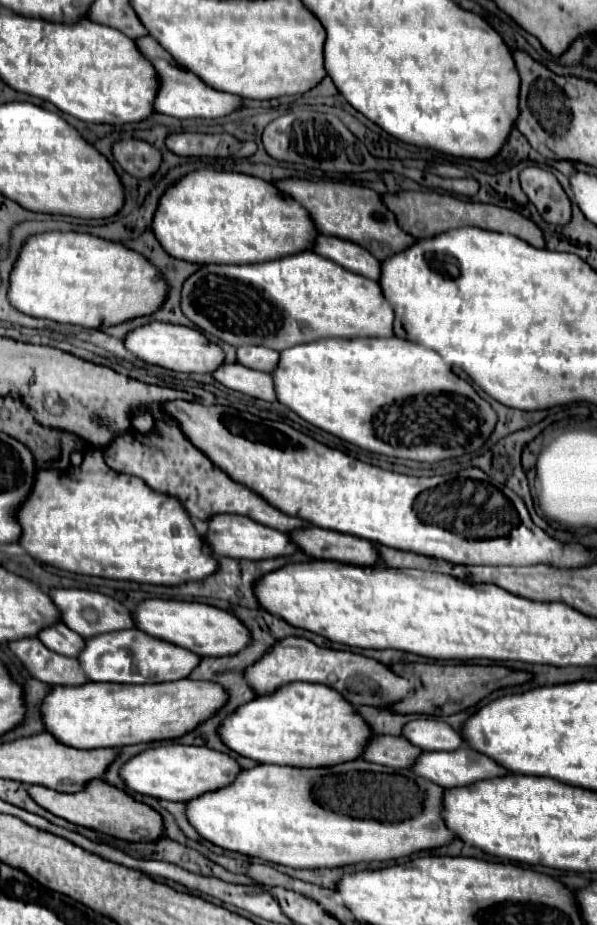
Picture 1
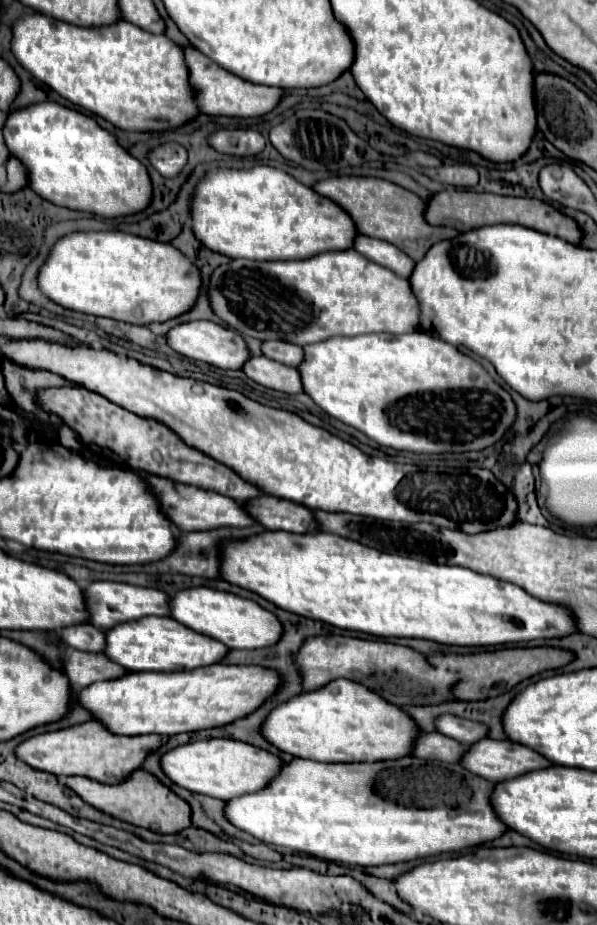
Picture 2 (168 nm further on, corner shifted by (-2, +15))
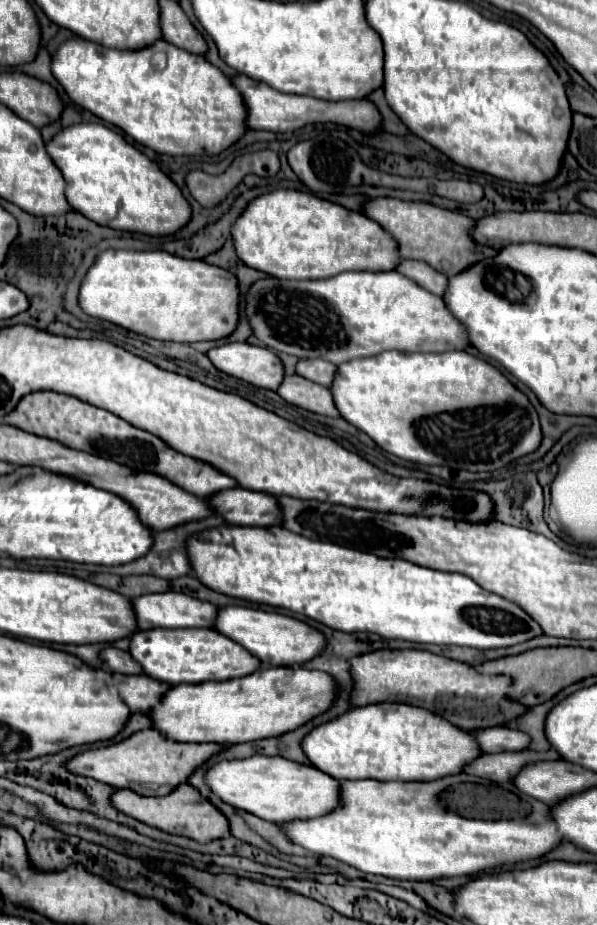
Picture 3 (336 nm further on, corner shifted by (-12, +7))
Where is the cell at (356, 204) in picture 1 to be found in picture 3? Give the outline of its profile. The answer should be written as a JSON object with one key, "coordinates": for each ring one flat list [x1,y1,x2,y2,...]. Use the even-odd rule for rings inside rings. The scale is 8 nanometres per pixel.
{"coordinates":[[381,196,363,202,363,214,379,222,397,240,399,254,403,258,423,260,437,272,443,272,445,276,453,276,465,270,469,264,483,258,483,256,465,256,465,254,475,254,481,246,469,236,473,228,471,226,473,218,463,216,459,212,451,212,427,202,411,202,411,200]]}

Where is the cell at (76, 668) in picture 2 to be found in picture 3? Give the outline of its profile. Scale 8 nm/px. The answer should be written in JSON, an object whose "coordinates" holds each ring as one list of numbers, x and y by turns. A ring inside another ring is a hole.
{"coordinates":[[119,674,117,694,133,712,147,712,147,708,169,688,169,684,153,680,145,674]]}

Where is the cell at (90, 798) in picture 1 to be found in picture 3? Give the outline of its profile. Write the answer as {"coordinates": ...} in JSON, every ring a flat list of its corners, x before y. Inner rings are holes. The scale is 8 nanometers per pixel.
{"coordinates":[[179,784,171,794,167,796,139,796,133,790,115,790,111,794,111,804,113,808,117,808,119,812,147,824,153,828,159,828,167,834,175,834,175,836,185,836,197,842,209,842,215,838,223,838,229,834,229,822,227,818,215,808,211,806,193,786,189,784]]}

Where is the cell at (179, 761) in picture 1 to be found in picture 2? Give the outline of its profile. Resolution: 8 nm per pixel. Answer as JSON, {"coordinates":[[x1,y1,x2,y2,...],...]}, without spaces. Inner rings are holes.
{"coordinates":[[213,738,213,740,199,740,185,746,179,746,167,752,161,758,161,766,165,774,179,786,205,794,219,800,231,800,237,796,253,794,263,790,273,776,277,776,283,768,283,760,267,750,255,748,245,742,229,740,229,738]]}

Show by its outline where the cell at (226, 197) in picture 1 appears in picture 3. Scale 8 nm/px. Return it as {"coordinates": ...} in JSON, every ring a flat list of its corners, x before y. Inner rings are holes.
{"coordinates":[[293,188,253,198,235,218,231,240,241,262,285,280,329,278,345,270,391,270,399,260,395,240,375,220]]}

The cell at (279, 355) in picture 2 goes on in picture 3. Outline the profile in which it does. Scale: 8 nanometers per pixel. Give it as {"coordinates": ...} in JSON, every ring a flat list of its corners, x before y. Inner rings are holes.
{"coordinates":[[299,360,295,370,299,376,313,380,321,386,329,386,335,376,335,364,331,364,327,360]]}

